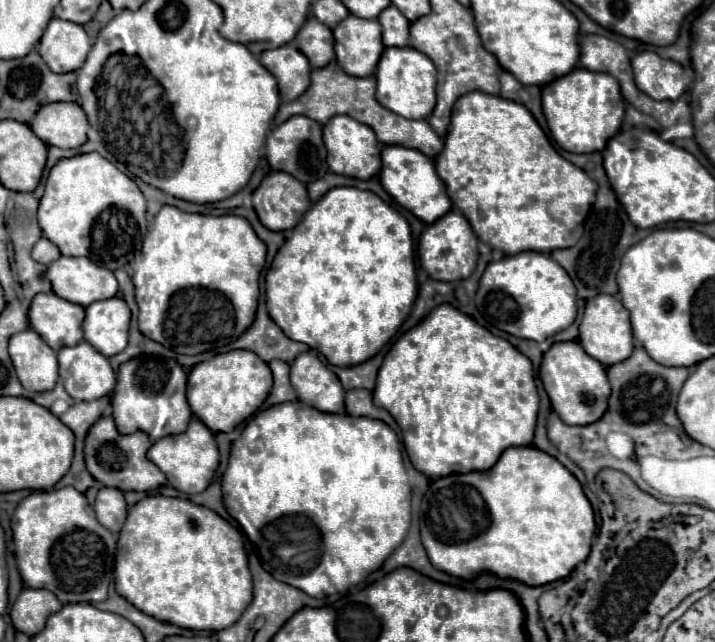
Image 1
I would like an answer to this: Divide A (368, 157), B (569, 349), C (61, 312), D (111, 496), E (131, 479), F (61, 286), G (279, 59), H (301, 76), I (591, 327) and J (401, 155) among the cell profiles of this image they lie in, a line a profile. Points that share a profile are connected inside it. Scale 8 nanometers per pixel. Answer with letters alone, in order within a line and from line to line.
A
B
C
D
E
F
G H
I
J

